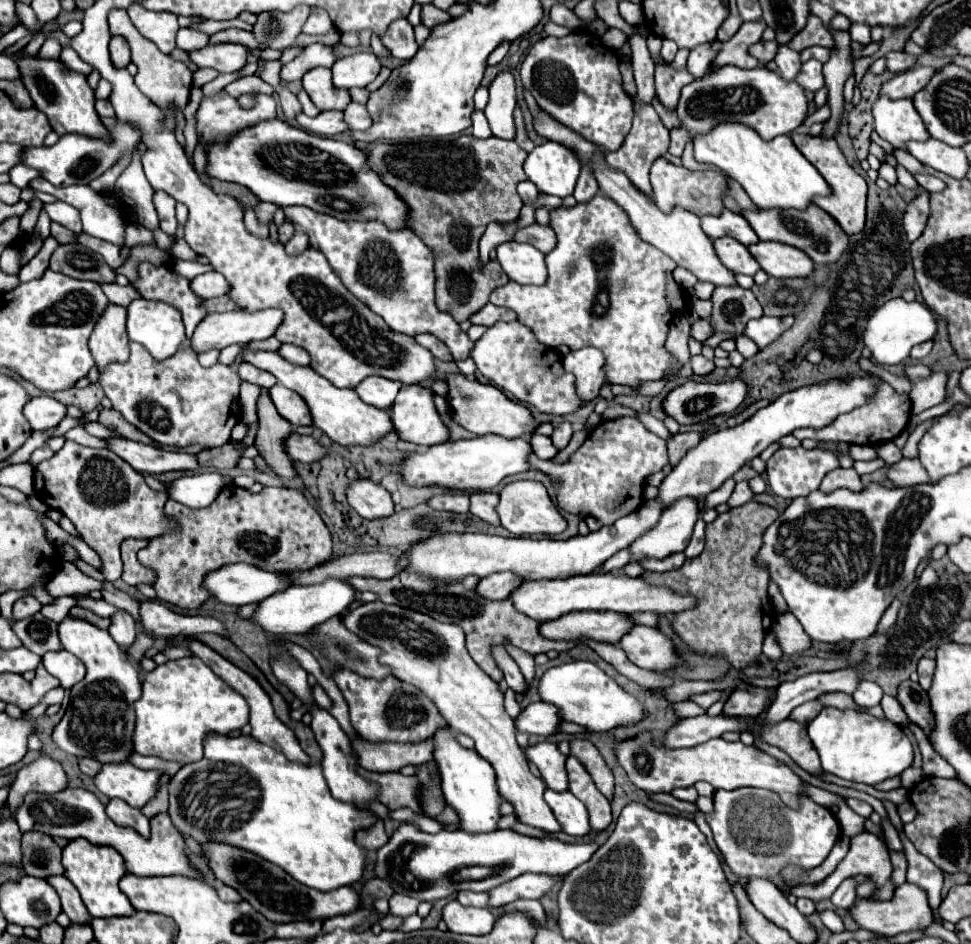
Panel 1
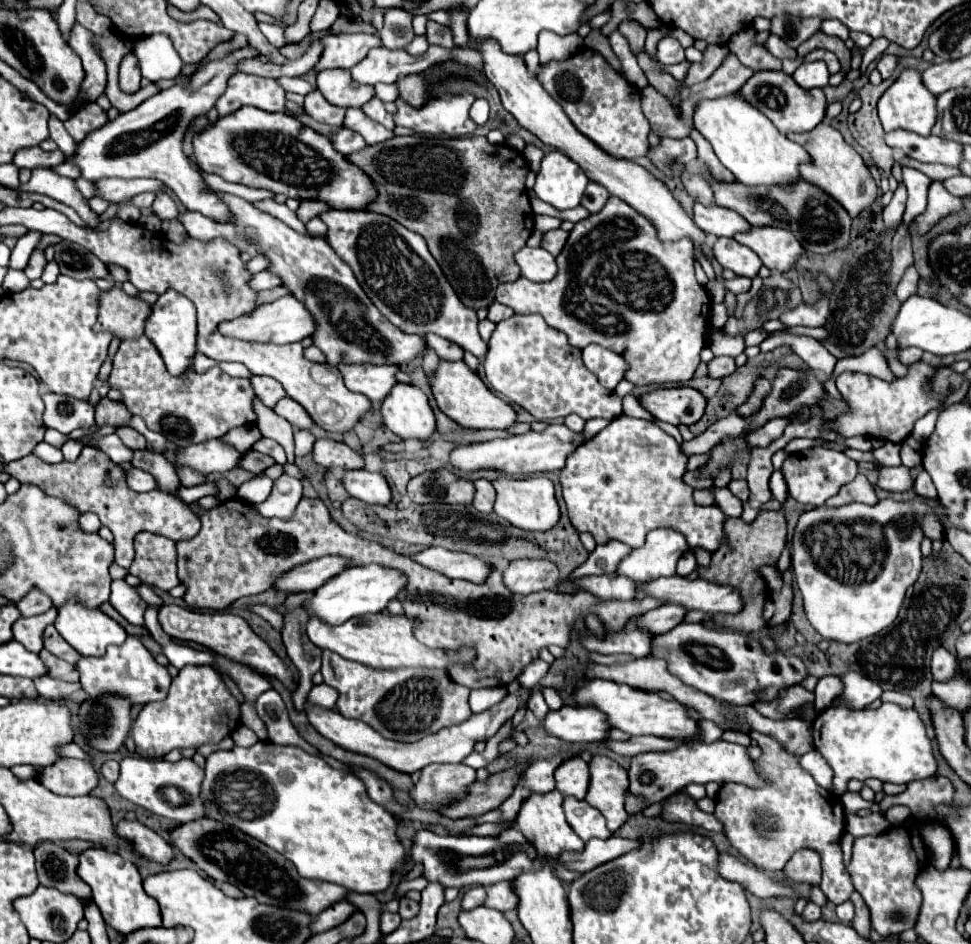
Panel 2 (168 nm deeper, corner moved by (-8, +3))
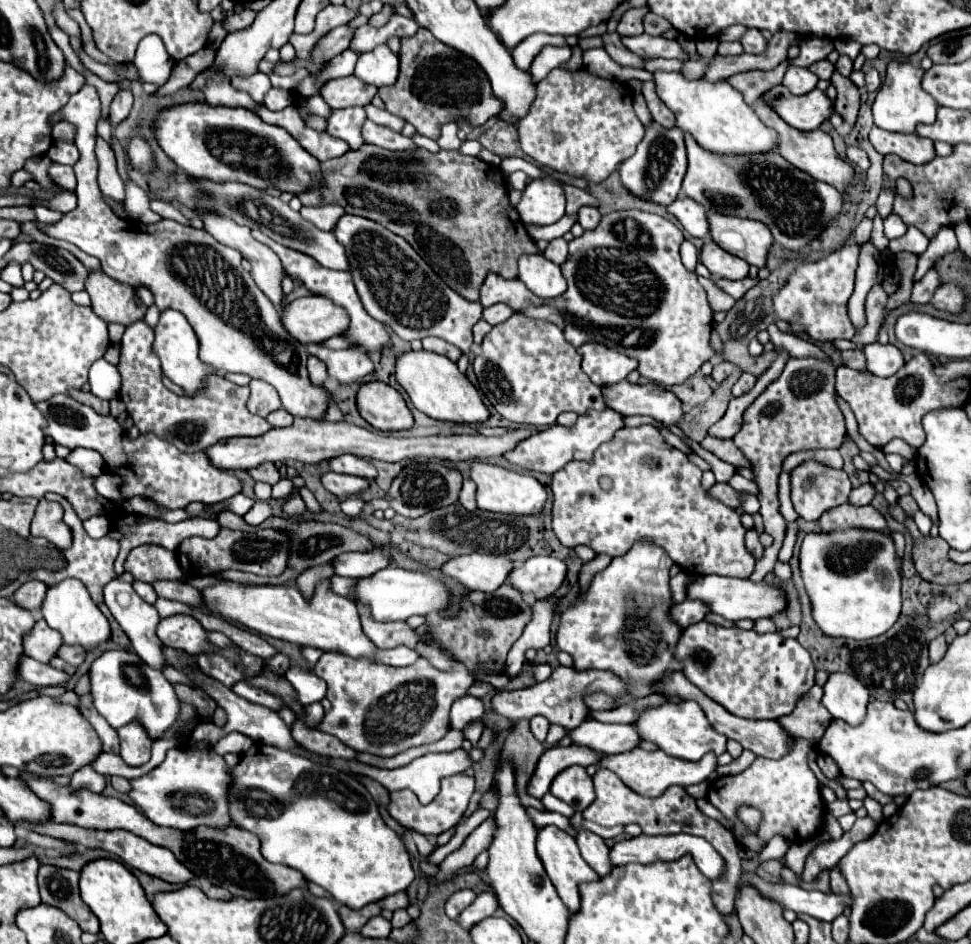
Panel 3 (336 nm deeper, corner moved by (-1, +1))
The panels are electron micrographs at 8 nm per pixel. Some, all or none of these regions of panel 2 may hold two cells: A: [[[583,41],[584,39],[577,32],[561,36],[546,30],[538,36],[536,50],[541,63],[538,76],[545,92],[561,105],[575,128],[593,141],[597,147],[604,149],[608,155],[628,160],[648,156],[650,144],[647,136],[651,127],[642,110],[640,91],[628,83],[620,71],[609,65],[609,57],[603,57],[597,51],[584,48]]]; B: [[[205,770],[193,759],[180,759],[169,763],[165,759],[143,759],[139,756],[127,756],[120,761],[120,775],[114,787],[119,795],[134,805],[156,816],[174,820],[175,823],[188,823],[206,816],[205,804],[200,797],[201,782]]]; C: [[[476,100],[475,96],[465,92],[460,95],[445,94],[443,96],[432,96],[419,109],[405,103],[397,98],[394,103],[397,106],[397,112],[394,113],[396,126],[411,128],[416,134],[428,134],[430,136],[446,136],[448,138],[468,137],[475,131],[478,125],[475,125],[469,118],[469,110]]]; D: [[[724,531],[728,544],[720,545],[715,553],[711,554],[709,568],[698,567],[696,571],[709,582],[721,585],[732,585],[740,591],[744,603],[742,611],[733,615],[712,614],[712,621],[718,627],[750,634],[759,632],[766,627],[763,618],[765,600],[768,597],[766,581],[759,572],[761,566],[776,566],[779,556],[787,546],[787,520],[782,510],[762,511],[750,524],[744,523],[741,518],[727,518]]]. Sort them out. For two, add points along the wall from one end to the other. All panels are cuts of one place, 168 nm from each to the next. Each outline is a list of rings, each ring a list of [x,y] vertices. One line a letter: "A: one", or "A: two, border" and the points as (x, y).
A: two, border (583, 48), (563, 60), (551, 60), (541, 66)
B: one
C: one
D: one

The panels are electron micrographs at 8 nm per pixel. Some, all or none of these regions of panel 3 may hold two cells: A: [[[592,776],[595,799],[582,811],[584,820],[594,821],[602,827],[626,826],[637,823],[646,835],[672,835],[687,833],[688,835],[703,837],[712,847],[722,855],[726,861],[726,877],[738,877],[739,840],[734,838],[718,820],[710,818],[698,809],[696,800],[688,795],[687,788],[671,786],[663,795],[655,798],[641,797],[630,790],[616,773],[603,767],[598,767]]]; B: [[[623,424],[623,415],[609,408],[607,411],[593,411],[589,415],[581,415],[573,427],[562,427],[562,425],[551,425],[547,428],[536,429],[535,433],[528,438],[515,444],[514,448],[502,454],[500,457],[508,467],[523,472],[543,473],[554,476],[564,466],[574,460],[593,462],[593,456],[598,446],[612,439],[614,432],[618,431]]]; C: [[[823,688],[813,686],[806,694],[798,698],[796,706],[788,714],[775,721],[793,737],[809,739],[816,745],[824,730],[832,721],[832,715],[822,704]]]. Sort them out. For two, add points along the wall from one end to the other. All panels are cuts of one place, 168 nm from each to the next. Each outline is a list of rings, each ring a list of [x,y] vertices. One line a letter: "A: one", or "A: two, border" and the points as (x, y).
A: one
B: one
C: one

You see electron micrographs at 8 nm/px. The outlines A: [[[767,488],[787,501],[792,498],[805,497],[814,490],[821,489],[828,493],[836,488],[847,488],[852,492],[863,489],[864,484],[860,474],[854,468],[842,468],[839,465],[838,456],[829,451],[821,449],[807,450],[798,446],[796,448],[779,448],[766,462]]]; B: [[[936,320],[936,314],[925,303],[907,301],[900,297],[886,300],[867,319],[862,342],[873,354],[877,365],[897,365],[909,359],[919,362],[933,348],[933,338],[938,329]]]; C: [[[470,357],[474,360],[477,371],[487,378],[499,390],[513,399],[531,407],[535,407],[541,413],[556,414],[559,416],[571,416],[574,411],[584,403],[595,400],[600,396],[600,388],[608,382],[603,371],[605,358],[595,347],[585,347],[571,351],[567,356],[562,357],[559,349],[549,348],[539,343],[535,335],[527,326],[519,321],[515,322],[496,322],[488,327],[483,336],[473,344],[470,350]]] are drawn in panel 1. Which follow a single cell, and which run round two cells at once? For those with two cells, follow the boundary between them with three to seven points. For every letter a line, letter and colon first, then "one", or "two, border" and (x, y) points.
A: two, border (839, 467), (834, 467), (822, 478), (819, 485), (820, 488)
B: two, border (932, 339), (917, 344), (909, 352), (910, 358)
C: two, border (563, 358), (561, 361), (562, 367), (573, 376), (575, 393), (584, 402)

